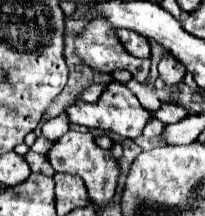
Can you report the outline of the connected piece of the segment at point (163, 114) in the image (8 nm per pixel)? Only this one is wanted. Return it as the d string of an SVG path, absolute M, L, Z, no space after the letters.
M163 103L161 109L155 113L157 119L161 119L163 123L177 123L181 119L185 119L189 115L189 111L185 107L179 107L179 105L169 105L169 103Z

